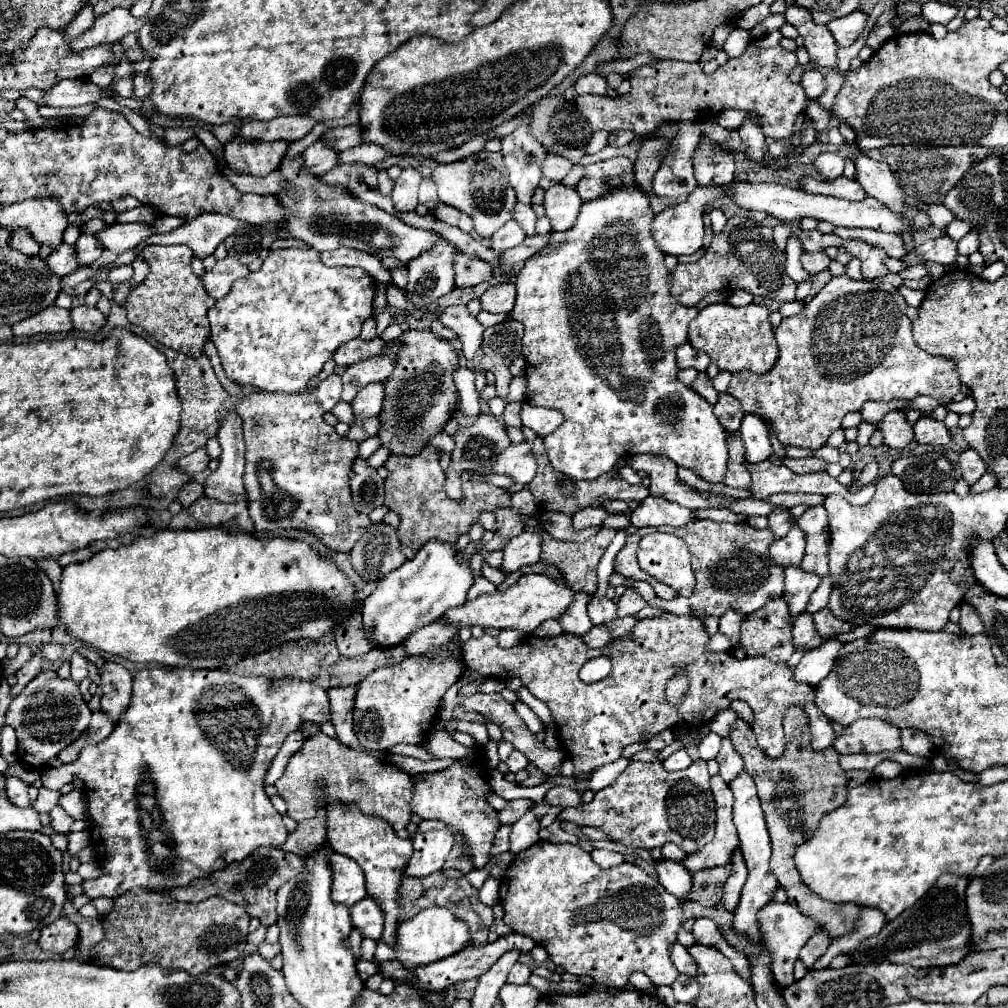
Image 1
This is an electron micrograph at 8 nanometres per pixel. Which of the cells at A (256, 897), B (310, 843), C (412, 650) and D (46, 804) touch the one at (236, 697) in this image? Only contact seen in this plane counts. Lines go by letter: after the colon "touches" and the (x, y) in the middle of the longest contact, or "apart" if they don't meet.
A: touches (217, 870)
B: touches (286, 840)
C: apart
D: touches (50, 788)

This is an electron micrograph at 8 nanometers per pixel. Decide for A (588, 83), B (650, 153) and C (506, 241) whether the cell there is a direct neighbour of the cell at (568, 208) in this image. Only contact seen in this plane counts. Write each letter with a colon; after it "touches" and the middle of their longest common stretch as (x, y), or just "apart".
A: apart
B: apart
C: apart

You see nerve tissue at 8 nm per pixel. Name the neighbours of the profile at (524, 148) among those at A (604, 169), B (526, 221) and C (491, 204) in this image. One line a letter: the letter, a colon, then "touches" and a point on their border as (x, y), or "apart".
A: apart
B: touches (523, 203)
C: touches (508, 177)

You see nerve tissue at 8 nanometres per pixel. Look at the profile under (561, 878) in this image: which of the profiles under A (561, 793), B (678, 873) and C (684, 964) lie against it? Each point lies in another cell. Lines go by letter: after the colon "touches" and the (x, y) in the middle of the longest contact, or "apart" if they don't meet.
A: apart
B: touches (667, 890)
C: touches (671, 959)

